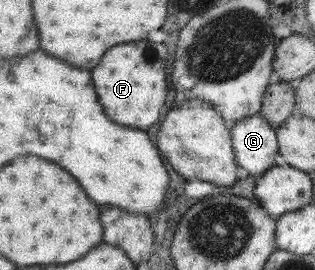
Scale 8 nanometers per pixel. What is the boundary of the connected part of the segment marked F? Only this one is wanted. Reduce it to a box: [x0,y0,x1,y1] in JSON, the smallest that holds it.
[90,40,166,130]

